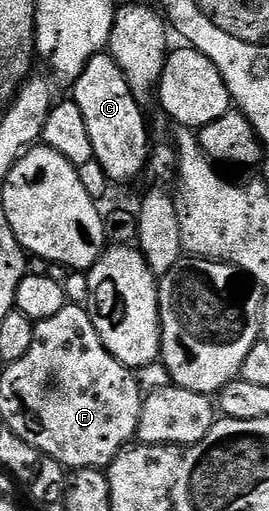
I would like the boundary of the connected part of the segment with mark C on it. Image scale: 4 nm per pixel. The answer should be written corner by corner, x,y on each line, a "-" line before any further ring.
109,54
94,56
89,66
85,66
85,70
81,70
81,74
74,80
73,88
73,99
77,106
81,106
81,114
85,114
85,126
89,130
89,138
93,141
94,160
101,166
101,170
105,170
108,181
115,183
116,180
117,183
123,184
126,180
137,179
146,170
147,160
149,164
152,159
153,143
151,144
151,136
147,133
144,109
137,102
137,98
133,98
133,90
129,88
121,66
117,66
117,62

